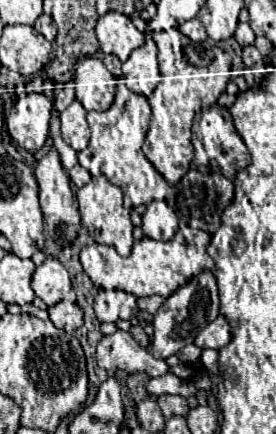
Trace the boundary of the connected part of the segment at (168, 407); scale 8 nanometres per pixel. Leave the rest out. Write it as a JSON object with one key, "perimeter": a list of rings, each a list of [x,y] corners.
{"perimeter":[[[165,394],[165,396],[159,396],[157,402],[159,402],[165,418],[171,418],[171,416],[187,416],[187,412],[189,412],[187,400],[183,396],[169,396],[169,394]]]}

